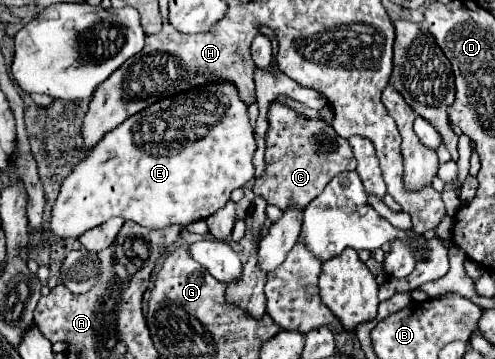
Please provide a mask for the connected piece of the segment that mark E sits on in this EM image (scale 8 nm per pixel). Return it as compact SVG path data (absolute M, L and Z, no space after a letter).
M215 83L177 97L161 99L109 131L69 173L53 207L49 233L59 237L79 237L111 217L123 217L125 221L135 221L149 229L163 229L169 225L187 227L217 213L225 207L233 189L245 187L245 183L253 179L253 153L255 133L249 125L247 105L239 99L233 85Z

